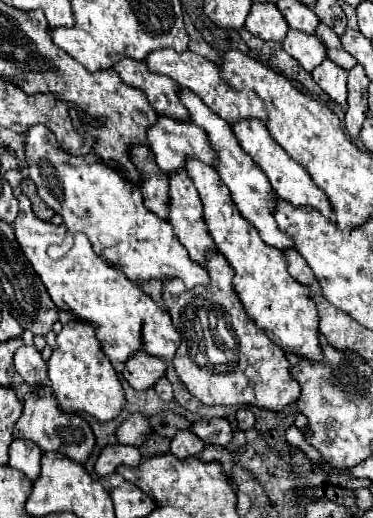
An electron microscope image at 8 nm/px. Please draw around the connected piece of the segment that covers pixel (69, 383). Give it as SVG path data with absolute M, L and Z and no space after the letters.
M70 320L56 336L56 348L48 360L48 378L60 408L66 412L86 412L100 422L108 422L126 404L122 384L96 340L94 326L86 320Z

